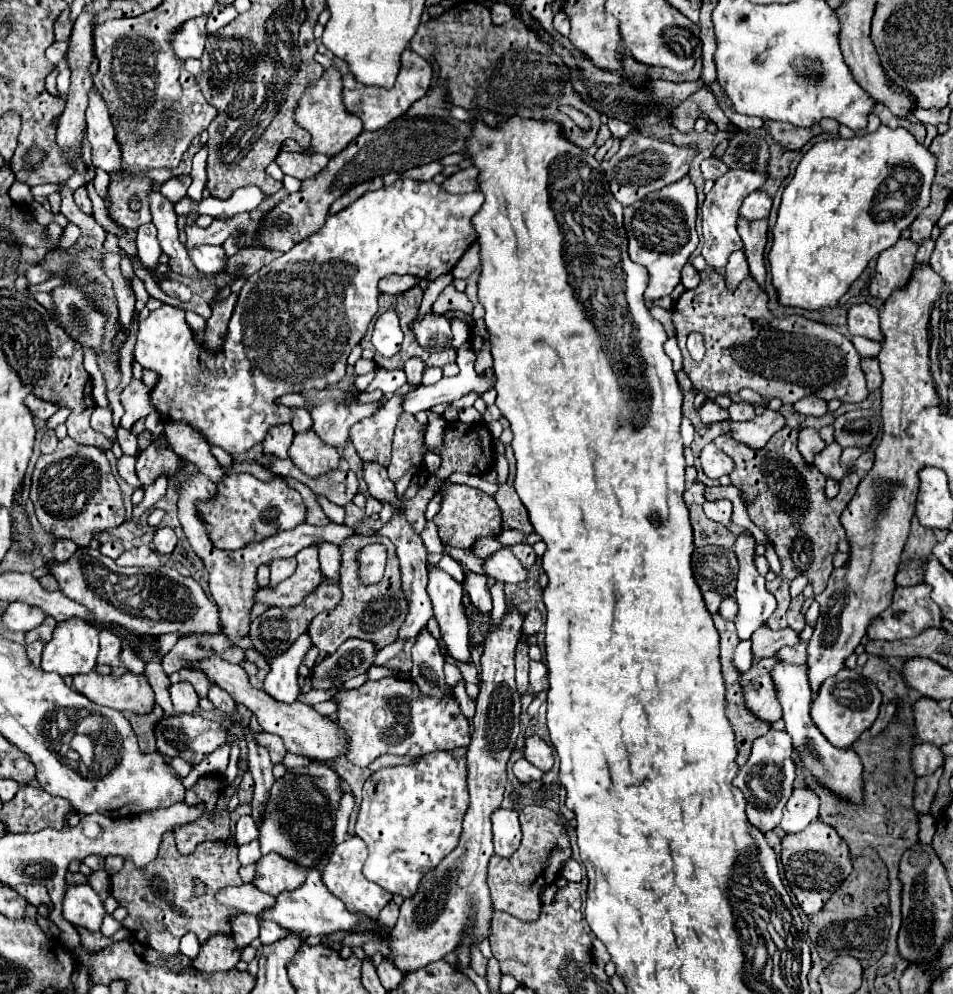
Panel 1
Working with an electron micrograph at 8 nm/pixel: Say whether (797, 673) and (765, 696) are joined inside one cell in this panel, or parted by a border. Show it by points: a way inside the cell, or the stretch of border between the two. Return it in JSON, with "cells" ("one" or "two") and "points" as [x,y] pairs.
{"cells":"two","points":[[777,659],[776,664],[772,666],[771,677],[773,680],[773,689],[776,690],[778,700],[780,701],[781,709],[783,710],[783,719]]}

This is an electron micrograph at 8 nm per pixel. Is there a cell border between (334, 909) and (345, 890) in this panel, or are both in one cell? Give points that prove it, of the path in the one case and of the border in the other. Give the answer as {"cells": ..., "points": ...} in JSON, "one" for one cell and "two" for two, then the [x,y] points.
{"cells":"two","points":[[321,871],[322,882],[324,882],[326,888],[336,898],[344,902],[350,912],[363,912],[370,918],[378,919]]}

